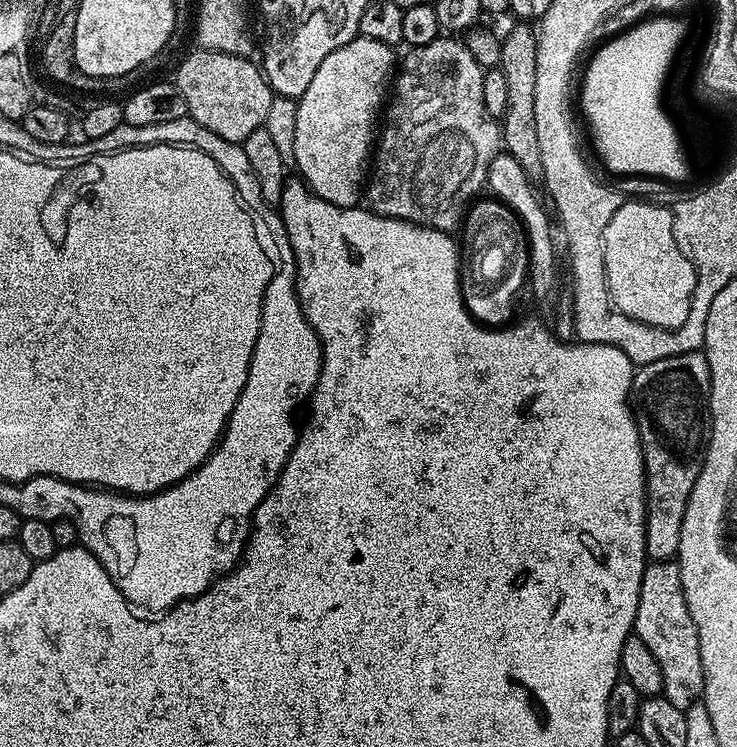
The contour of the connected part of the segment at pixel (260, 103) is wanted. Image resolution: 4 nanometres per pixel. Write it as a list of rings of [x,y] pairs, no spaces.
[[[195,50],[183,57],[180,65],[176,68],[176,77],[174,83],[182,98],[186,98],[188,107],[188,116],[194,122],[206,126],[206,130],[214,130],[218,138],[226,138],[226,142],[243,144],[254,130],[264,126],[266,114],[270,114],[270,102],[273,98],[272,87],[268,85],[268,79],[265,78],[261,65],[252,61],[248,56],[235,56],[225,52],[209,52],[207,50]]]

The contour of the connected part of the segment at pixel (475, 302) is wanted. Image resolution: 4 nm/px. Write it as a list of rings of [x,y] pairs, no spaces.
[[[495,198],[477,199],[469,205],[461,223],[460,292],[476,320],[489,327],[507,325],[512,319],[516,294],[527,281],[528,239],[516,213]]]

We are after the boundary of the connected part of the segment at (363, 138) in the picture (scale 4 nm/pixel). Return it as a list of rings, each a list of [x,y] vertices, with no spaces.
[[[359,35],[355,40],[346,42],[346,46],[334,50],[334,54],[326,54],[310,86],[306,86],[306,94],[296,100],[298,126],[294,134],[294,167],[318,198],[339,208],[355,208],[365,195],[382,109],[398,68],[398,56],[392,52],[395,52],[393,45],[374,42],[374,38]]]

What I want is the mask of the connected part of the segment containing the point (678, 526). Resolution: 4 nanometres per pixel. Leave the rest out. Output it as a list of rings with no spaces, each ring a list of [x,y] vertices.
[[[703,351],[687,352],[670,358],[662,358],[658,362],[650,362],[635,369],[632,378],[632,390],[630,393],[630,407],[632,415],[636,417],[636,429],[644,455],[644,487],[648,502],[648,518],[646,526],[646,550],[649,561],[672,560],[680,551],[680,539],[682,538],[682,516],[686,514],[686,504],[690,498],[690,492],[694,490],[694,484],[698,482],[698,474],[704,465],[708,443],[712,437],[712,415],[710,414],[710,366]]]

